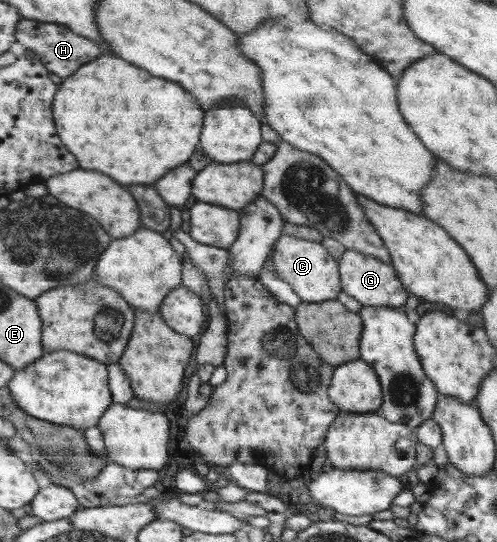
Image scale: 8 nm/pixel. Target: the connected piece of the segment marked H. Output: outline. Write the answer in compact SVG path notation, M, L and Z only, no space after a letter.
M23 18L17 30L17 40L31 51L39 54L41 62L47 65L50 72L63 80L73 76L83 64L101 56L101 48L97 42L77 34L69 25L50 23L49 21Z

